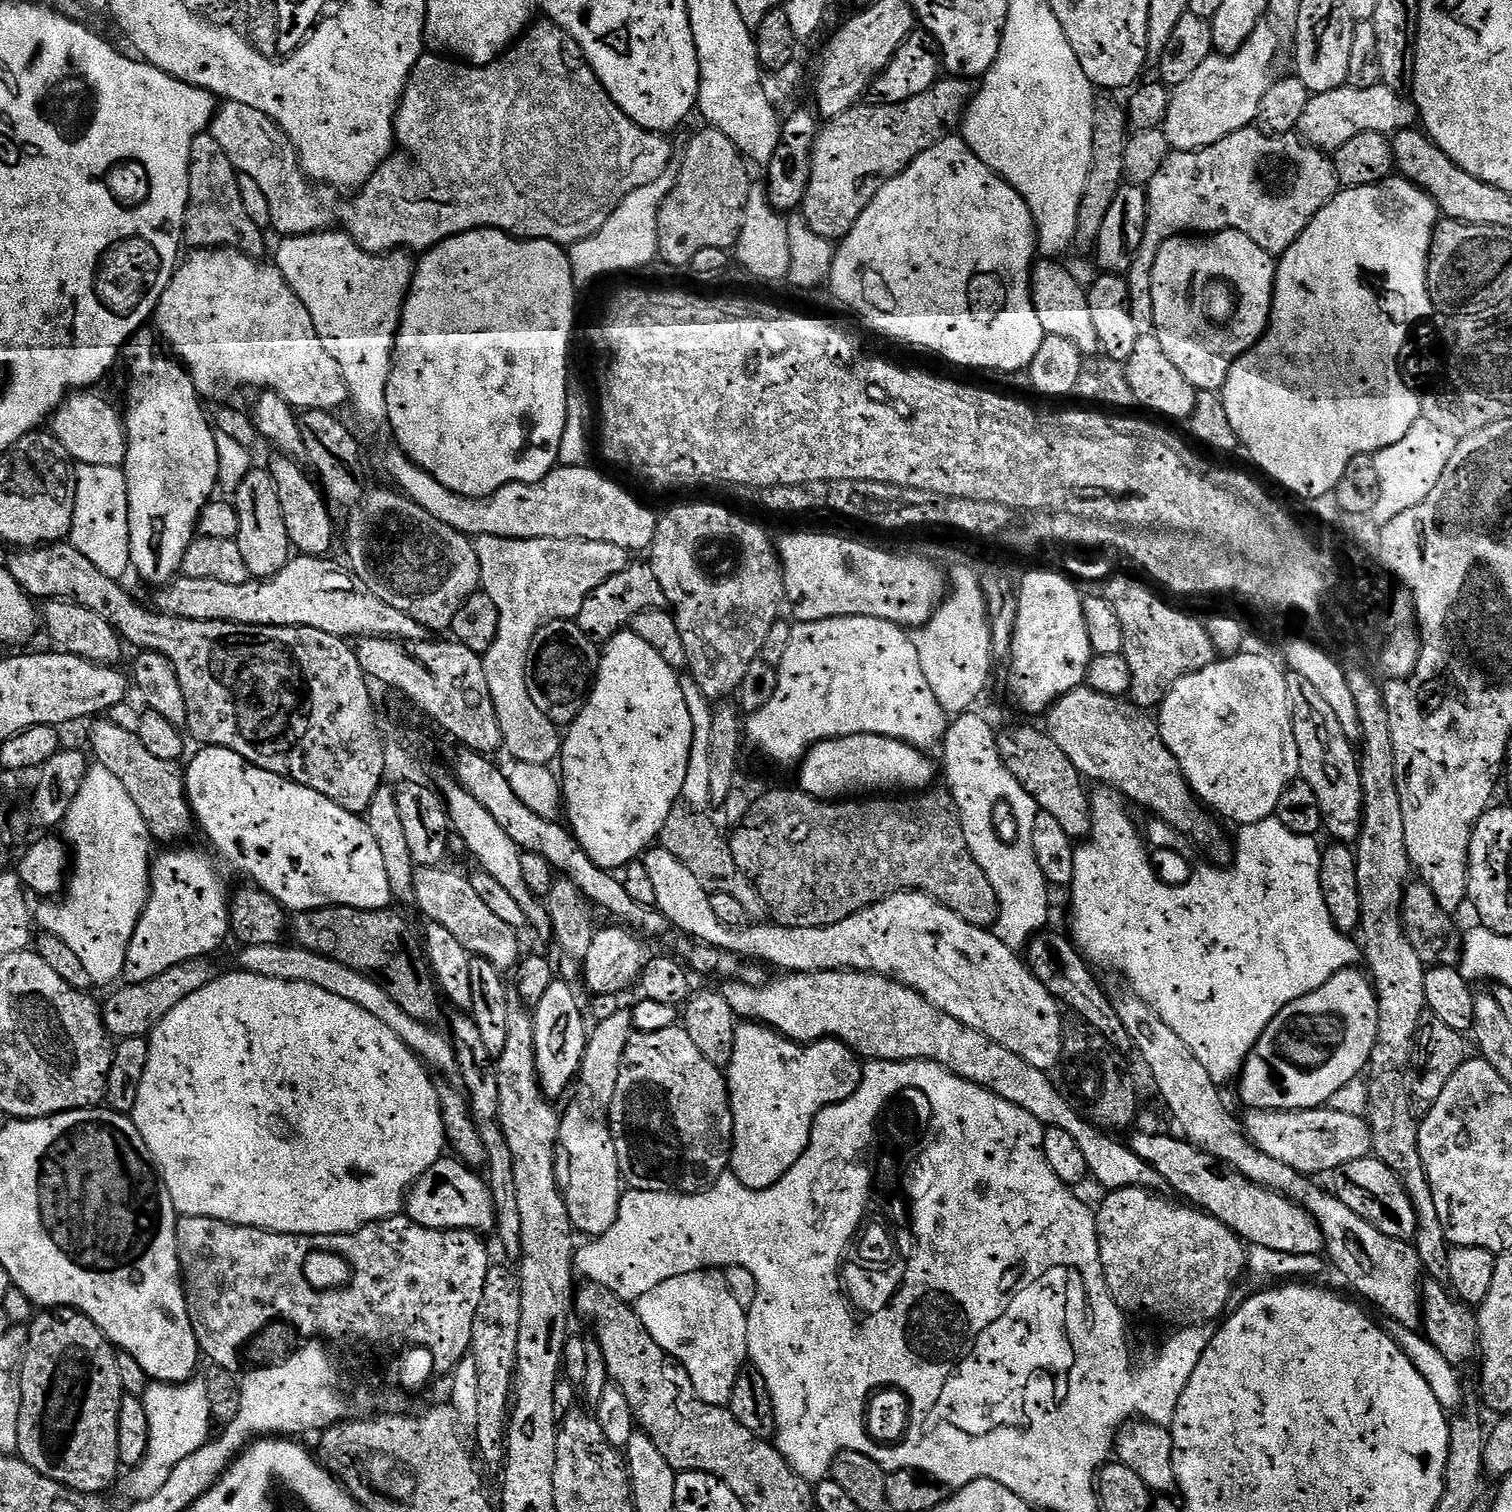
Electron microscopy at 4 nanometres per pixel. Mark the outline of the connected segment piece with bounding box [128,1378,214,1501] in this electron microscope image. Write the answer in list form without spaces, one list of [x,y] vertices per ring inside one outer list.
[[[193,1378],[184,1384],[152,1382],[142,1399],[150,1422],[150,1442],[142,1462],[129,1471],[132,1473],[128,1476],[128,1492],[133,1501],[150,1498],[150,1494],[157,1493],[182,1458],[190,1458],[194,1450],[208,1443],[208,1431],[214,1428],[210,1398],[206,1398],[203,1379]]]

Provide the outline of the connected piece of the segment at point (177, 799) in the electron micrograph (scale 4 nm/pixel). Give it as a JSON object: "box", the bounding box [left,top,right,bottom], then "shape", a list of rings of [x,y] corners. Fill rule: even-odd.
{"box":[88,718,194,846],"shape":[[[112,718],[97,719],[88,736],[94,760],[96,755],[95,763],[110,770],[110,774],[114,774],[114,778],[126,786],[126,794],[134,798],[134,806],[138,806],[138,814],[142,814],[153,841],[160,843],[161,840],[164,846],[172,846],[175,840],[186,839],[192,828],[194,832],[194,817],[184,781],[185,769],[177,761],[150,754],[150,750],[142,746],[142,738],[138,738],[135,730],[123,728],[108,719]]]}

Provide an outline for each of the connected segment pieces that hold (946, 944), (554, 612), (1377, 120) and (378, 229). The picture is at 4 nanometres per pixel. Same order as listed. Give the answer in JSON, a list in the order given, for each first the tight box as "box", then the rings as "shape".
[{"box":[642,846,1066,1073],"shape":[[[653,846],[645,851],[642,859],[650,874],[650,882],[654,885],[656,911],[665,916],[673,929],[677,928],[684,932],[680,934],[701,945],[719,948],[721,952],[732,952],[748,962],[759,962],[764,966],[773,964],[781,968],[779,971],[784,974],[851,970],[890,976],[922,994],[930,1003],[938,1006],[938,1010],[950,1014],[950,1018],[958,1018],[958,1022],[986,1034],[986,1038],[998,1042],[998,1046],[1014,1050],[1014,1054],[1030,1062],[1030,1066],[1038,1066],[1038,1070],[1051,1073],[1052,1067],[1061,1063],[1066,1023],[1061,1001],[1053,998],[1050,990],[1038,982],[1027,963],[1010,946],[1000,942],[992,930],[966,922],[954,914],[954,910],[945,904],[936,903],[934,897],[925,892],[895,892],[878,904],[871,904],[869,908],[850,914],[850,918],[842,922],[834,922],[834,926],[791,928],[775,922],[752,922],[742,928],[731,928],[716,917],[710,906],[710,893],[702,886],[702,882],[698,882],[698,878],[694,878],[694,874],[690,874],[690,870],[686,870],[686,866],[682,866],[682,862],[678,862],[678,858],[674,858],[674,854]]]},{"box":[474,536,630,765],"shape":[[[477,536],[474,543],[480,563],[480,588],[498,606],[498,638],[482,655],[486,686],[490,686],[494,714],[498,716],[504,739],[503,751],[522,764],[551,765],[560,755],[562,732],[534,706],[534,698],[526,690],[526,654],[530,642],[550,622],[575,620],[590,593],[598,590],[606,578],[614,578],[614,574],[628,568],[630,553],[610,542],[558,538],[515,540]]]},{"box":[1298,82,1418,154],"shape":[[[1381,82],[1372,88],[1345,86],[1329,92],[1309,95],[1306,106],[1298,117],[1298,132],[1304,135],[1304,144],[1331,154],[1337,148],[1346,146],[1350,138],[1363,132],[1395,134],[1417,127],[1418,113],[1411,99],[1400,97],[1395,88]]]},{"box":[340,18,672,256],"shape":[[[547,18],[541,21],[541,24],[533,23],[525,31],[524,35],[508,50],[506,59],[497,61],[495,65],[489,65],[488,68],[460,66],[456,76],[448,80],[452,88],[444,88],[440,92],[441,98],[448,100],[445,108],[436,104],[437,57],[432,54],[420,57],[410,74],[407,86],[404,87],[404,96],[396,112],[396,144],[399,151],[401,148],[408,156],[399,156],[399,154],[389,156],[387,162],[381,168],[377,168],[376,173],[353,195],[357,196],[349,204],[344,204],[340,208],[340,220],[344,223],[341,224],[343,231],[351,236],[352,241],[359,248],[371,252],[373,256],[383,256],[401,250],[423,254],[435,244],[441,244],[442,241],[454,238],[458,234],[479,228],[497,228],[508,236],[515,236],[517,240],[549,240],[561,246],[571,246],[577,244],[579,240],[590,238],[598,230],[602,230],[602,226],[606,226],[606,218],[610,218],[610,214],[618,210],[626,194],[634,194],[634,190],[642,186],[650,186],[658,177],[669,171],[668,163],[672,160],[672,144],[668,140],[671,139],[630,122],[630,118],[626,118],[626,114],[618,110],[610,94],[606,94],[602,82],[596,77],[594,70],[579,51],[572,50],[572,53],[568,53],[570,41],[560,27]]]}]

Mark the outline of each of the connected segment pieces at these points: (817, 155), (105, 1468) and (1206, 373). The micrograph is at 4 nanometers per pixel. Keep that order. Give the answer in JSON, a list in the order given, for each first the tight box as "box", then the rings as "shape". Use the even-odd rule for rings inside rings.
[{"box":[802,78,974,242],"shape":[[[941,78],[933,88],[926,90],[926,94],[918,94],[918,98],[910,98],[901,104],[868,102],[827,121],[817,132],[816,144],[812,147],[810,186],[806,190],[806,198],[802,205],[802,214],[810,230],[833,242],[839,242],[846,234],[850,234],[854,222],[858,222],[862,210],[866,210],[866,206],[876,197],[878,190],[882,190],[886,182],[905,172],[914,162],[914,158],[930,150],[930,146],[945,140],[955,129],[952,127],[955,124],[957,127],[961,123],[962,113],[967,109],[974,92],[974,88],[968,84],[971,83],[964,78]]]},{"box":[18,1308,126,1494],"shape":[[[54,1308],[41,1311],[39,1314],[33,1315],[27,1329],[28,1345],[22,1362],[22,1414],[18,1422],[18,1455],[30,1466],[34,1466],[34,1470],[38,1470],[38,1474],[42,1474],[62,1486],[89,1494],[107,1493],[107,1488],[115,1482],[116,1475],[122,1471],[118,1454],[118,1414],[126,1393],[122,1386],[122,1378],[118,1378],[117,1349],[105,1338],[102,1330],[98,1330],[98,1326],[94,1326],[94,1322],[90,1318],[86,1318],[75,1308]]]},{"box":[1149,231,1276,391],"shape":[[[1241,231],[1176,237],[1168,239],[1158,250],[1149,292],[1154,301],[1153,331],[1162,343],[1166,356],[1186,375],[1186,380],[1197,391],[1221,391],[1233,362],[1248,352],[1264,335],[1271,316],[1276,265],[1275,257],[1262,250]]]}]

